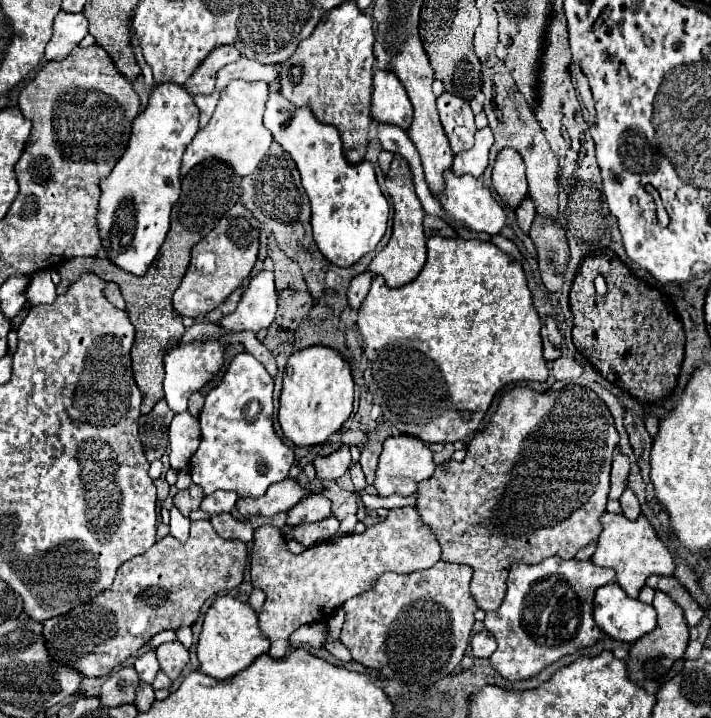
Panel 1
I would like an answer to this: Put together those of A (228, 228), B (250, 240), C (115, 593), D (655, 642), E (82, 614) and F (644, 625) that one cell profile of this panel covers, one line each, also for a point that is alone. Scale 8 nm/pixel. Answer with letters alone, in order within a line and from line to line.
A B
C E
D
F

